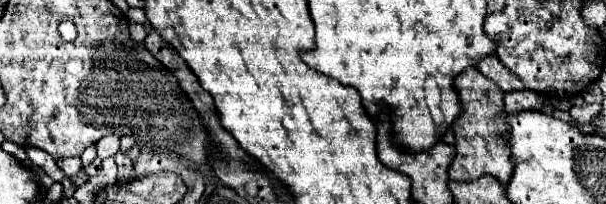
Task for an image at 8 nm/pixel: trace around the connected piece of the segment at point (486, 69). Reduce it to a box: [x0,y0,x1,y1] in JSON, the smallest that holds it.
[477,57,527,91]

